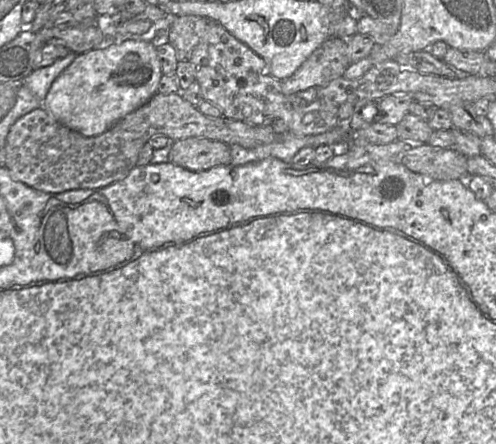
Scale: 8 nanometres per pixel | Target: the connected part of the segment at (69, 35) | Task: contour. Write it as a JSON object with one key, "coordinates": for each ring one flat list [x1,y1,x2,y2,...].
{"coordinates":[[49,25,37,33,43,39,44,44,64,46,78,55,117,44,116,38,105,36,96,25,67,29,59,29]]}

